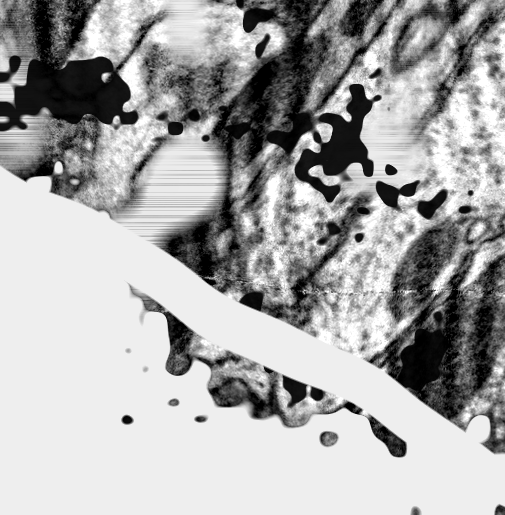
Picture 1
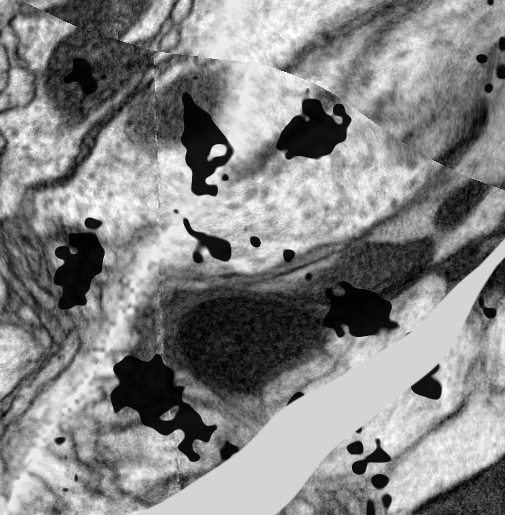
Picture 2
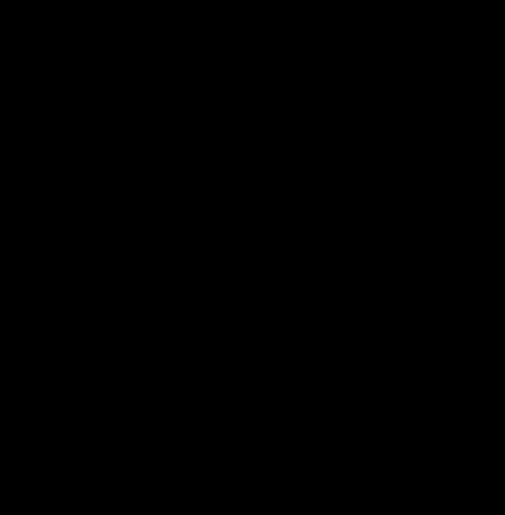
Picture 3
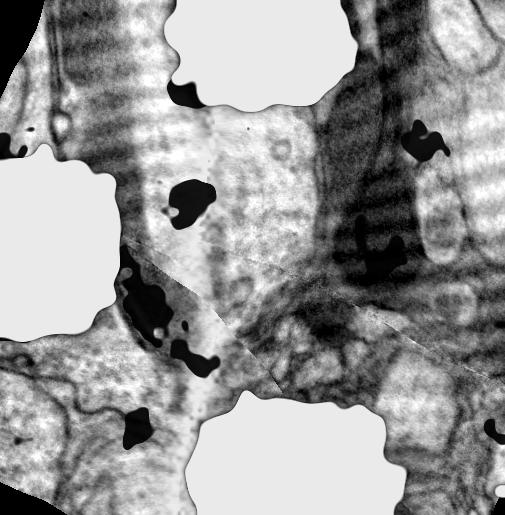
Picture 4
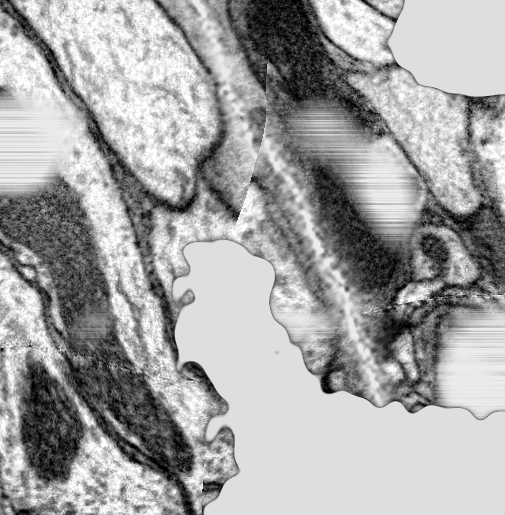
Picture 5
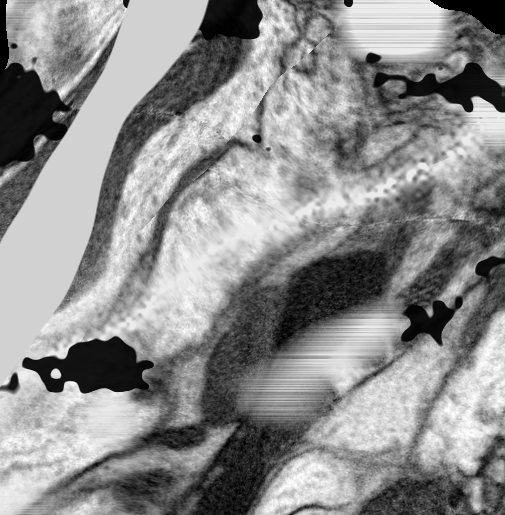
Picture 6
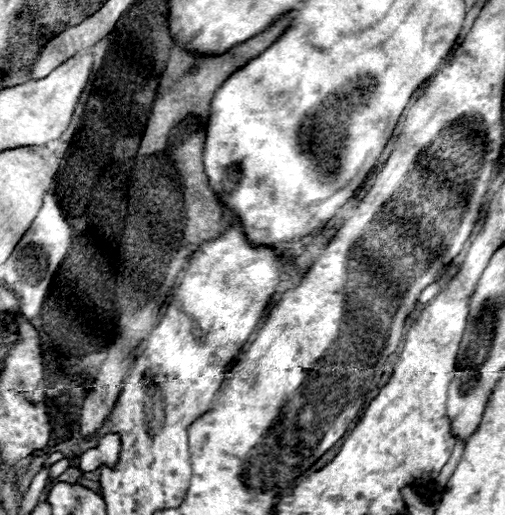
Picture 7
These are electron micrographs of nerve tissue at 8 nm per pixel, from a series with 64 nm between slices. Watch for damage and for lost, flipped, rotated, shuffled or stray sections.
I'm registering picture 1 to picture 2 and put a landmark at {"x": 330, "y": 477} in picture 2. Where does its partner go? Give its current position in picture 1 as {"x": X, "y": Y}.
{"x": 105, "y": 148}

